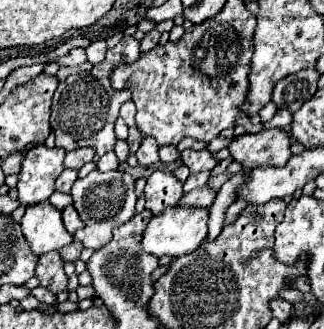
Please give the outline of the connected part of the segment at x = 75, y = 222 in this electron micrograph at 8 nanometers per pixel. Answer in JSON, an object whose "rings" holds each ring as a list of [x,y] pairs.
{"rings":[[[67,206],[67,208],[63,208],[63,210],[61,210],[61,214],[63,214],[65,228],[67,228],[71,234],[83,226],[83,222],[81,222],[81,218],[79,218],[79,214],[77,214],[77,210],[75,210],[73,206]]]}

